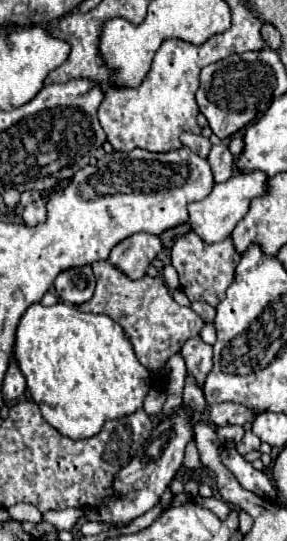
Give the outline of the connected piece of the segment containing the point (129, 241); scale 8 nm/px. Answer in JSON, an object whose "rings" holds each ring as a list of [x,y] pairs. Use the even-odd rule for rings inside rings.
{"rings":[[[133,234],[125,240],[121,240],[109,256],[109,262],[113,266],[117,266],[119,270],[123,270],[129,278],[137,280],[141,276],[145,276],[147,266],[151,264],[153,258],[157,258],[157,254],[163,250],[163,242],[159,236],[155,234]]]}

